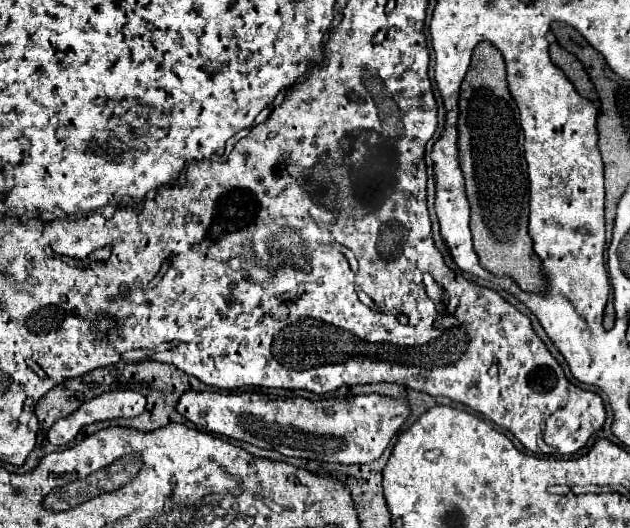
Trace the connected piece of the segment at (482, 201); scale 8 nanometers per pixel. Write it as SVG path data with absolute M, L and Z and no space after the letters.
M479 43L473 49L471 67L461 85L459 111L461 111L459 121L457 121L459 165L465 177L467 201L471 207L471 233L473 233L473 245L479 255L479 261L487 271L491 271L497 277L503 277L503 275L513 277L523 291L543 291L545 277L541 275L541 259L533 251L533 241L527 233L529 175L527 175L527 161L523 153L525 137L523 137L523 129L519 123L517 105L507 91L505 61L491 43Z

